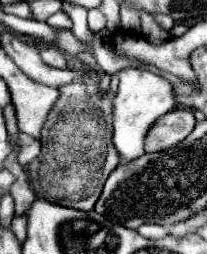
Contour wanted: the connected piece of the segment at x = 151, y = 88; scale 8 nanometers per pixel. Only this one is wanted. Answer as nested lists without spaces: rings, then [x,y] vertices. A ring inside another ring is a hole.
[[[123,69],[117,73],[119,91],[113,99],[113,145],[123,163],[145,155],[145,137],[153,123],[175,107],[171,83],[143,69]]]

